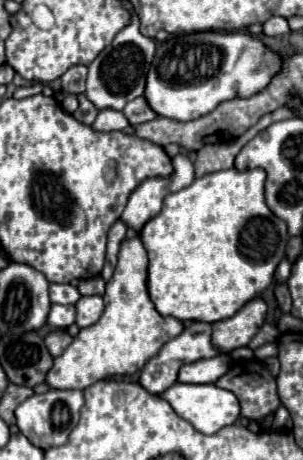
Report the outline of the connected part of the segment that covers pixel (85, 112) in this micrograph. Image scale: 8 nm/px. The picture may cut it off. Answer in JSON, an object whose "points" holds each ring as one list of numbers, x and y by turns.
{"points":[[80,95,80,107,78,107,78,111,76,111,76,119,78,121,82,121,82,123,86,123,86,125,92,125,94,123,94,119,96,119,96,115,98,115,98,109,86,99,86,97,82,97]]}

